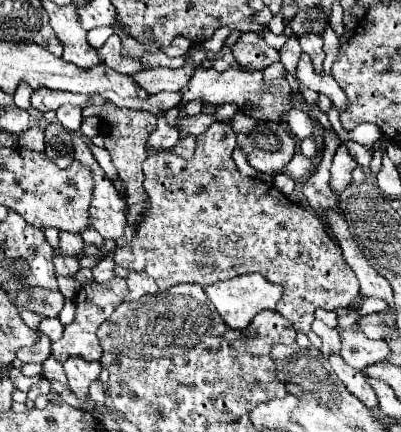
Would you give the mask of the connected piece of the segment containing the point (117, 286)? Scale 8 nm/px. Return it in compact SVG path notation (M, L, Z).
M111 279L103 285L99 283L91 283L91 285L85 285L77 297L75 297L75 305L77 305L77 313L75 313L75 319L73 323L65 325L65 331L63 331L63 337L55 343L51 343L51 355L57 359L57 361L67 361L69 357L73 355L81 355L85 359L93 359L93 361L99 361L101 357L101 347L99 347L99 339L95 335L97 327L107 321L111 317L111 313L115 311L115 307L123 301L123 295L127 293L127 285L123 279Z

